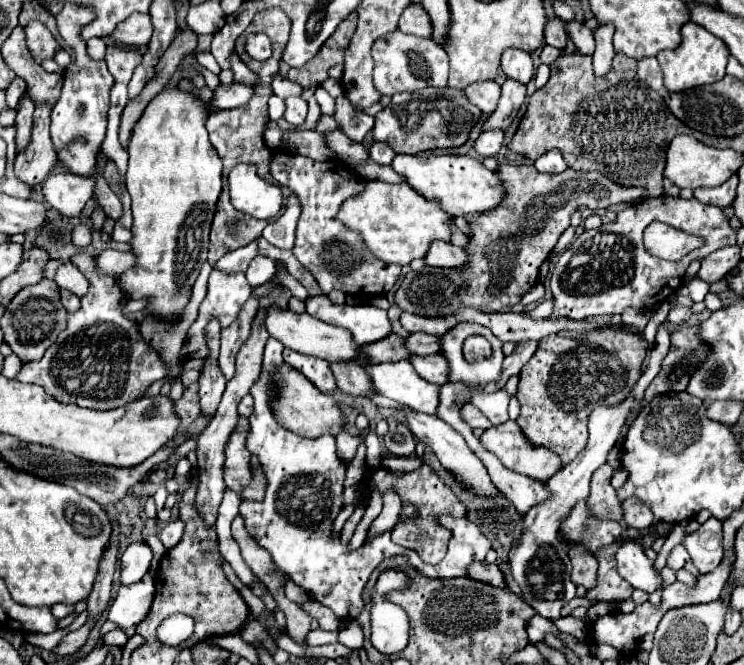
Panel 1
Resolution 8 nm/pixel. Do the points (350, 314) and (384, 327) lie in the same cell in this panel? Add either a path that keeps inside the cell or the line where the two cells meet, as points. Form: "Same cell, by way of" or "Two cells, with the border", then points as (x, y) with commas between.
Same cell, by way of (369, 320)

